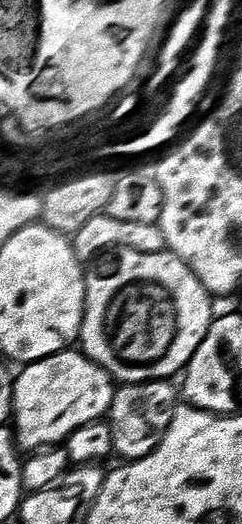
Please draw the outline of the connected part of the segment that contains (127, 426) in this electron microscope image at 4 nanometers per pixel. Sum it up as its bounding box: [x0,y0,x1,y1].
[108,380,180,462]

